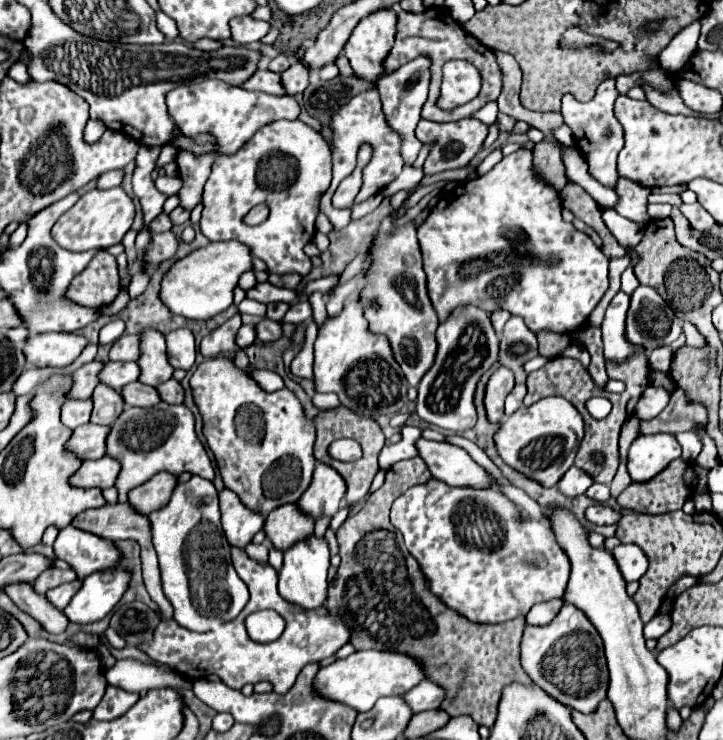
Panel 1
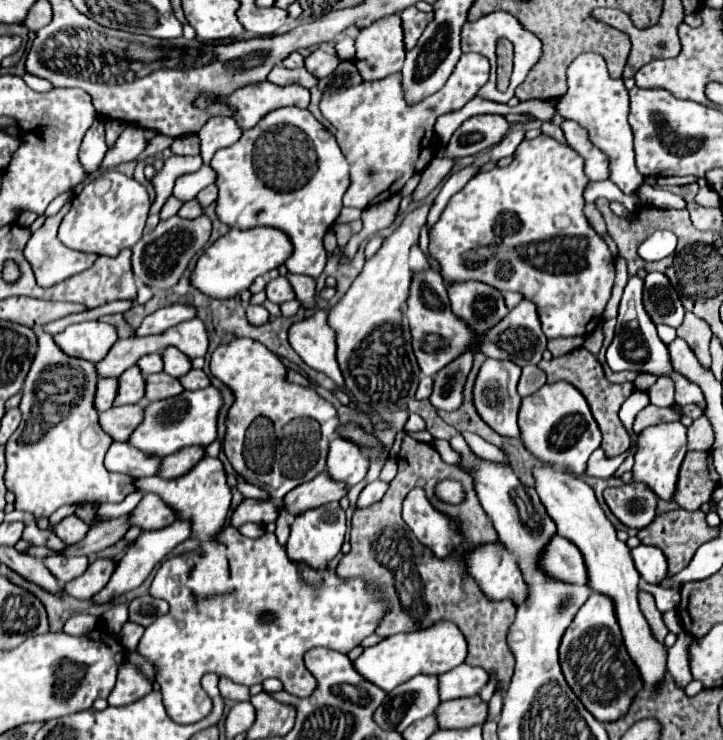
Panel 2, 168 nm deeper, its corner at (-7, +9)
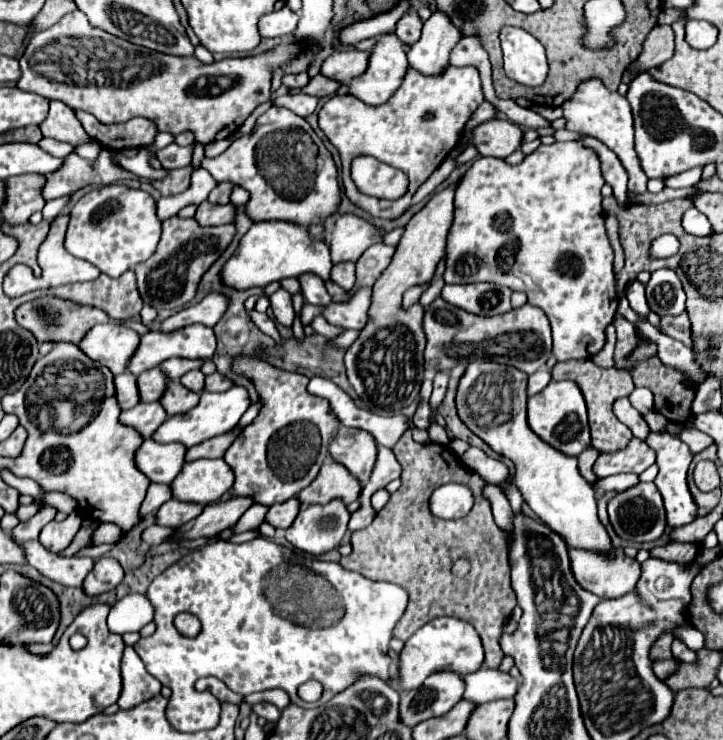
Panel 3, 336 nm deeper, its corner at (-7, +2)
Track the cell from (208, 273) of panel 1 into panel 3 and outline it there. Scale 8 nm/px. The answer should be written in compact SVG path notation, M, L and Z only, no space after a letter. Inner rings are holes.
M261 220L251 226L251 230L241 238L237 254L225 264L221 278L227 286L237 290L267 286L269 282L283 280L283 278L298 277L306 272L321 276L322 280L330 279L333 263L330 248L325 240L313 244L309 228L287 222L287 220Z

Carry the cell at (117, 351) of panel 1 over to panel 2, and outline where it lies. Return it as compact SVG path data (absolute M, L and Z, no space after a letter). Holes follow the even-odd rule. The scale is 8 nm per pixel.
M169 305L169 307L161 307L159 311L155 311L153 315L145 317L143 323L135 329L135 335L161 335L167 329L175 327L181 321L193 319L195 317L195 309L189 305Z

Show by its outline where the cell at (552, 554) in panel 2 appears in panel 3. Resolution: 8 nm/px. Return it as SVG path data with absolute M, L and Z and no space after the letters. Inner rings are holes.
M571 548L569 550L569 558L571 558L571 570L577 578L577 582L597 594L599 598L619 598L627 592L631 592L641 576L641 564L633 558L627 558L623 552L609 552L609 554L599 554L595 550L575 550Z

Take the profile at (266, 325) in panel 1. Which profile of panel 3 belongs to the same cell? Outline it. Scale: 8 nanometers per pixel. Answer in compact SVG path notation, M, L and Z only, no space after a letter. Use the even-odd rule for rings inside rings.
M345 330L345 334L341 334L341 338L335 338L331 342L339 348L349 348L357 340L357 336L359 336L359 330Z

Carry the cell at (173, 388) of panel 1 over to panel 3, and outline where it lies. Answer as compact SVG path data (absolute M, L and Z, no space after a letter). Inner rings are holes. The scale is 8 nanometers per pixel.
M219 372L207 376L205 382L207 382L205 384L205 390L207 392L223 392L223 390L229 390L233 386L233 382L229 378L225 378L223 374L219 374Z

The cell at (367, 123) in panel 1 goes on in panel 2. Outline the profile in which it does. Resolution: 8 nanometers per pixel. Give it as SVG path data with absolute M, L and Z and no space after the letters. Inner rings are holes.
M463 53L445 87L411 107L403 101L399 73L379 81L363 81L343 93L323 95L321 113L335 127L337 143L351 165L351 185L343 195L343 205L367 209L379 201L381 193L397 193L415 171L423 171L439 145L433 133L437 115L461 109L487 79L489 61L477 53Z

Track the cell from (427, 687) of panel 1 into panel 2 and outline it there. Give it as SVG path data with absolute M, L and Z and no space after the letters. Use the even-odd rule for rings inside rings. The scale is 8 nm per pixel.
M465 663L443 673L443 675L439 675L437 679L439 679L441 701L477 695L485 687L485 683L489 681L485 669L471 667L471 665L465 665Z

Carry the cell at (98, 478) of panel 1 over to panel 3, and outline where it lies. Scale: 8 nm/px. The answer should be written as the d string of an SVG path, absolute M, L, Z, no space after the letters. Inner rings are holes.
M147 438L137 452L137 466L151 482L171 484L185 464L187 448L179 442L159 444L153 438Z

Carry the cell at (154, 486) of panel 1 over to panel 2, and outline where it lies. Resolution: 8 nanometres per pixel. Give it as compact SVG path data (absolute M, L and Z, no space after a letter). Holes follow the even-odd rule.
M185 447L173 455L167 455L161 459L161 467L157 471L157 477L161 479L179 479L181 475L189 473L201 459L203 459L205 449L199 447Z

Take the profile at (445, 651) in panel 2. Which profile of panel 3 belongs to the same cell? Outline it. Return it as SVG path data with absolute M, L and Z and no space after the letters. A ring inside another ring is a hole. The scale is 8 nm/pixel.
M435 618L423 628L419 628L407 642L403 652L399 654L399 690L413 690L423 684L423 680L437 670L453 670L459 674L471 674L481 668L485 660L485 650L479 634L469 622L457 618Z

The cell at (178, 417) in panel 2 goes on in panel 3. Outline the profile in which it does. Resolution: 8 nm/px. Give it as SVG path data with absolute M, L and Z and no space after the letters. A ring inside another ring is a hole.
M233 386L231 390L227 392L221 392L221 394L213 394L213 392L203 392L201 394L201 402L185 412L185 414L177 414L177 416L169 416L159 428L157 432L153 434L153 440L157 442L181 442L185 444L187 448L195 446L195 444L201 444L213 436L219 436L219 434L225 434L229 432L231 428L235 428L241 420L241 416L245 414L245 410L249 408L251 404L251 398L249 398L249 392L243 388L243 386Z

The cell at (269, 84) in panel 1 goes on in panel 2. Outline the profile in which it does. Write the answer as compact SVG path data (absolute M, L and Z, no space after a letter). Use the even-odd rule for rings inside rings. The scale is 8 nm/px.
M275 65L271 69L271 73L267 75L267 81L275 83L275 85L291 85L291 83L299 83L301 87L315 87L317 79L313 75L309 75L307 69L287 69L283 65Z

